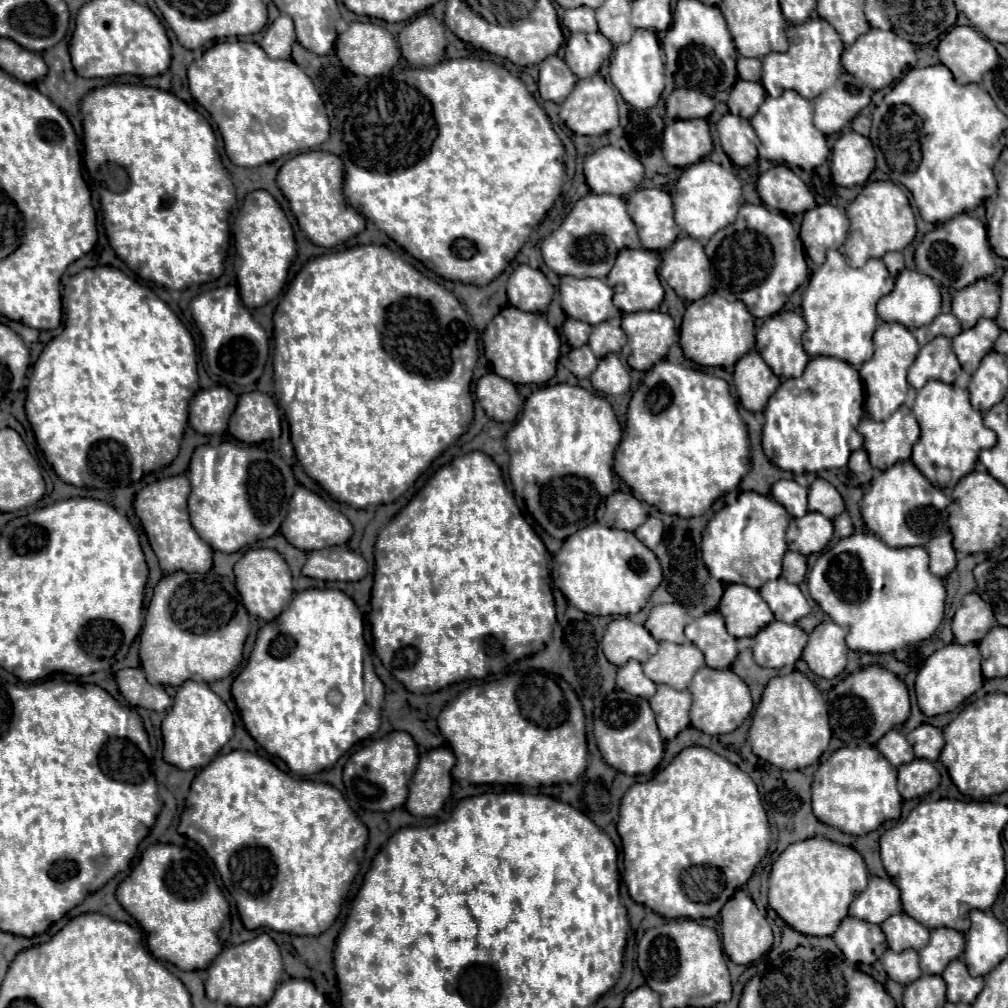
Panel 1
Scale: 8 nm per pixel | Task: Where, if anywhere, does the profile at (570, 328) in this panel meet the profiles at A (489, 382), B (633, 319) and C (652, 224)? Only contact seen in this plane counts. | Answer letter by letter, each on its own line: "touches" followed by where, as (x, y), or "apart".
A: apart
B: apart
C: apart

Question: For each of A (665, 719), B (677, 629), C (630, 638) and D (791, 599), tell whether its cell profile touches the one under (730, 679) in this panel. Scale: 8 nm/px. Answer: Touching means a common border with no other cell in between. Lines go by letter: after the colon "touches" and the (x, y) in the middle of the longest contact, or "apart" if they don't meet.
A: touches (690, 706)
B: apart
C: apart
D: apart

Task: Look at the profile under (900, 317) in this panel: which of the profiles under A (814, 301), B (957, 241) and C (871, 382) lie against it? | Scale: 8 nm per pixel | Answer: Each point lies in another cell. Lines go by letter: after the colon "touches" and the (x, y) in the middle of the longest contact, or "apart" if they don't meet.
A: touches (881, 297)
B: touches (927, 276)
C: touches (899, 324)

